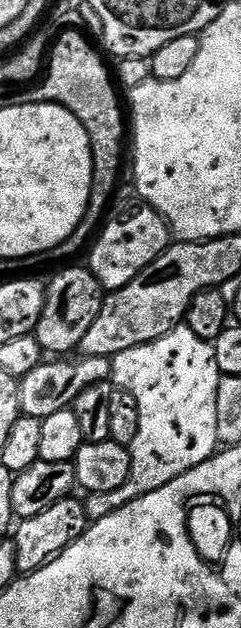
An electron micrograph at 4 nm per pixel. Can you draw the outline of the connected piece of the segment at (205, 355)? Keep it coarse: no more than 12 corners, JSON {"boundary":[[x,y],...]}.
{"boundary":[[187,324],[112,360],[138,400],[130,476],[92,522],[217,453],[212,342]]}

